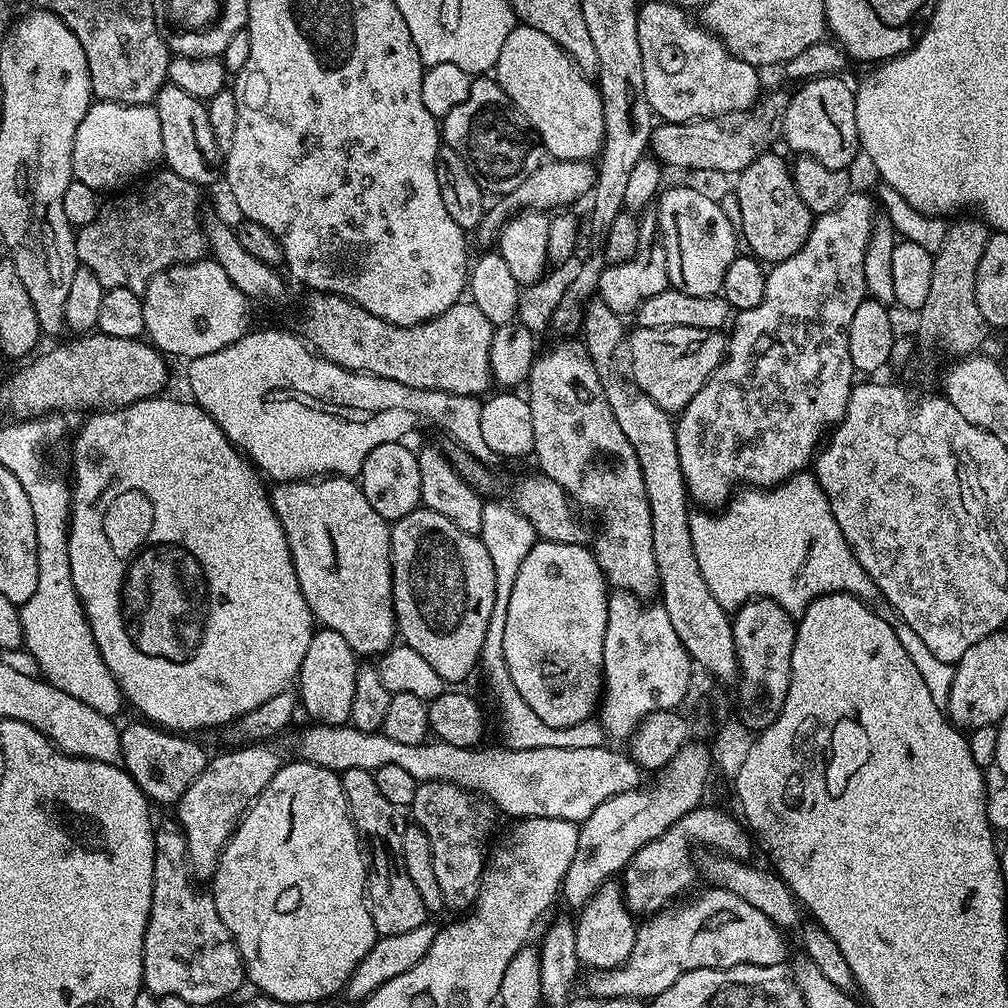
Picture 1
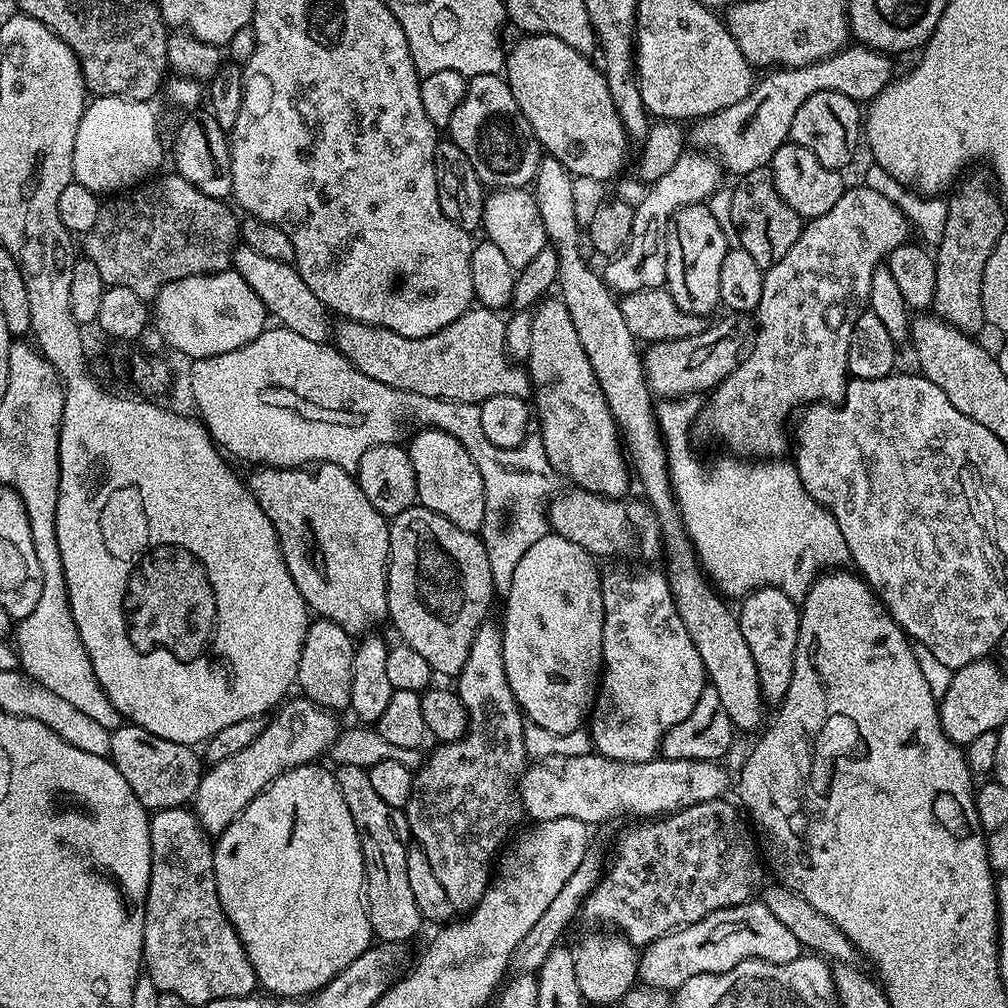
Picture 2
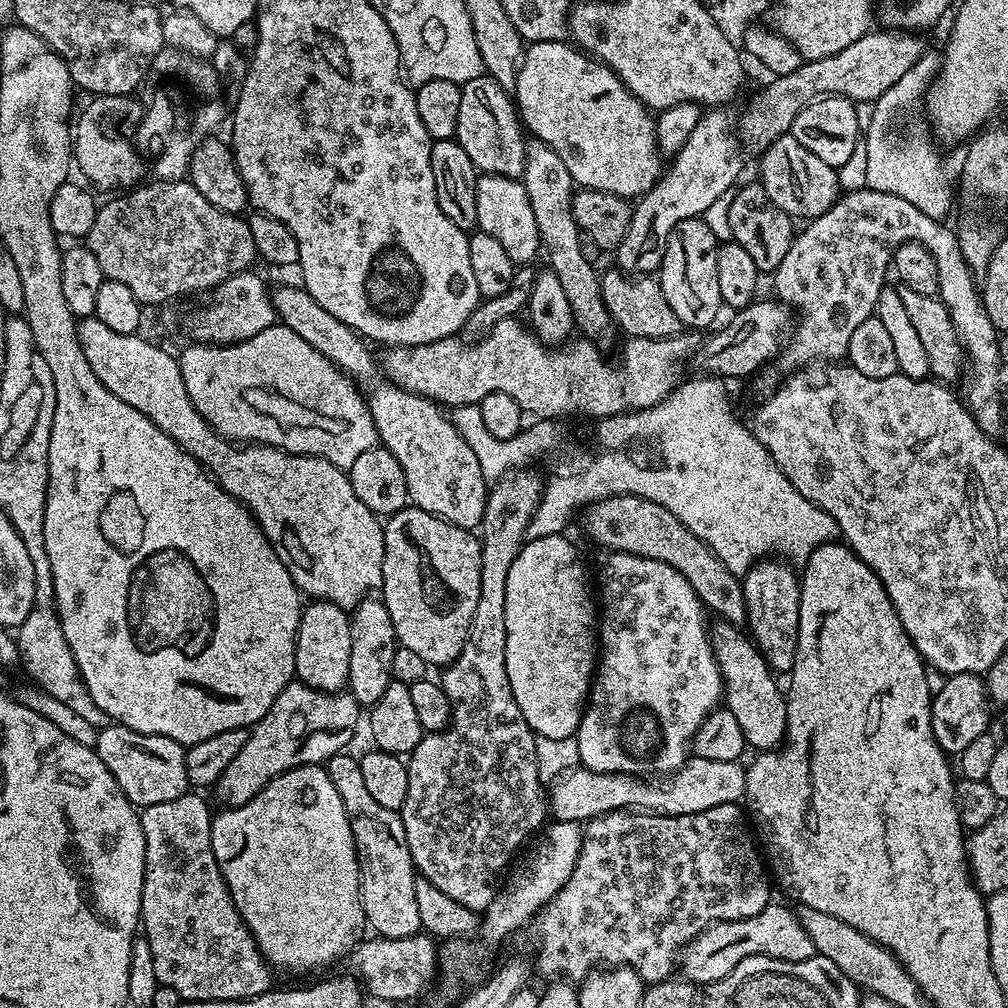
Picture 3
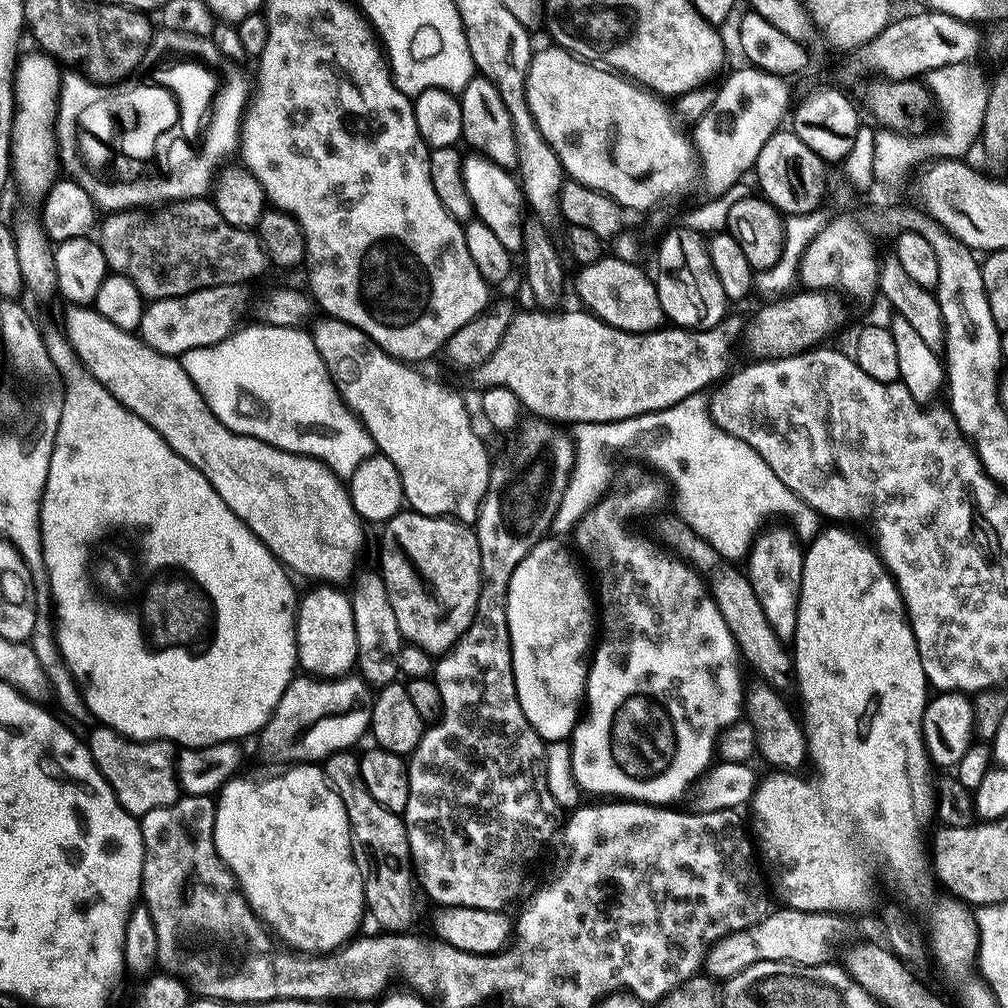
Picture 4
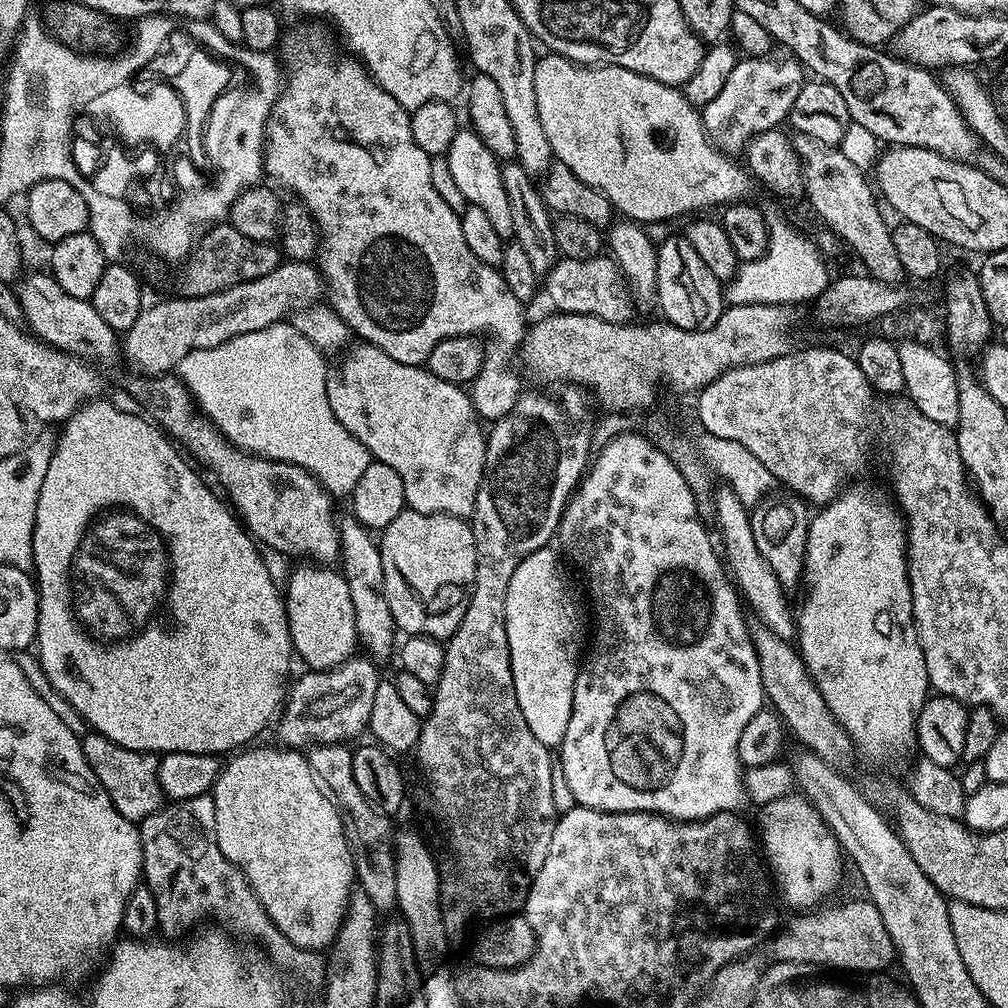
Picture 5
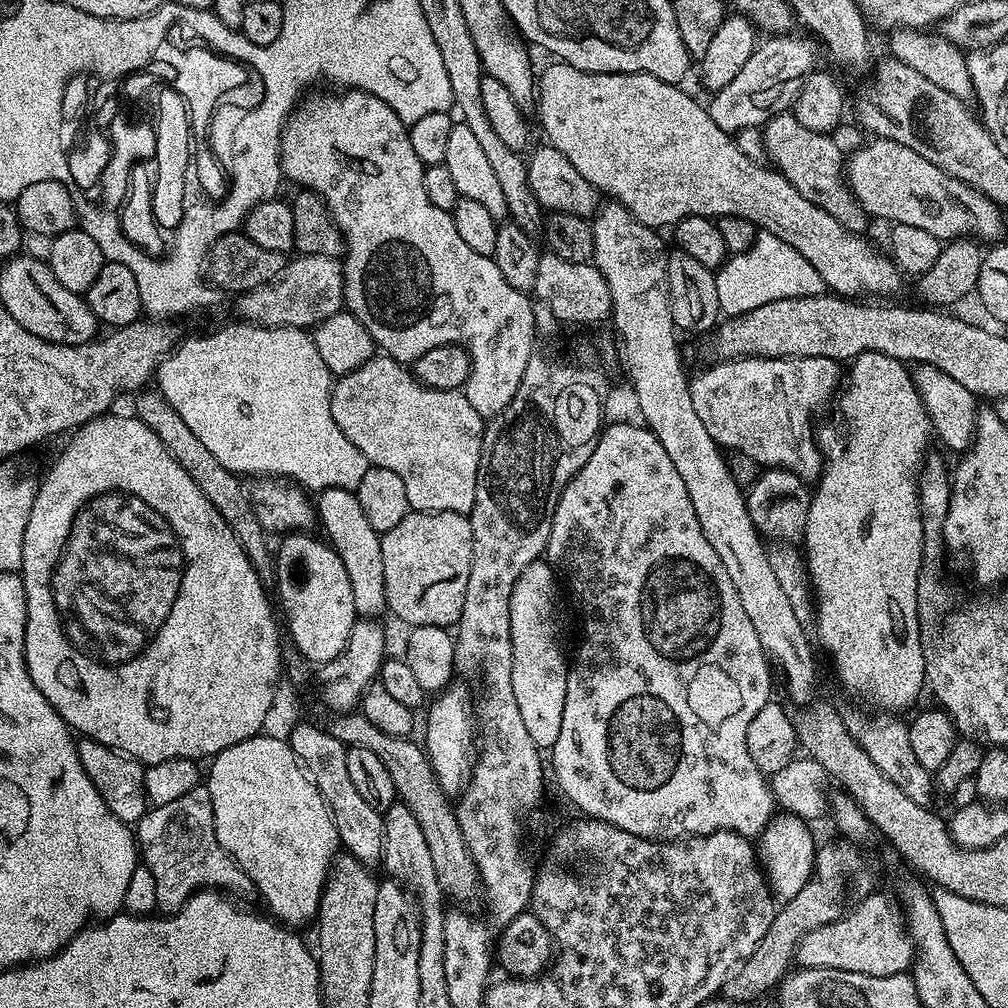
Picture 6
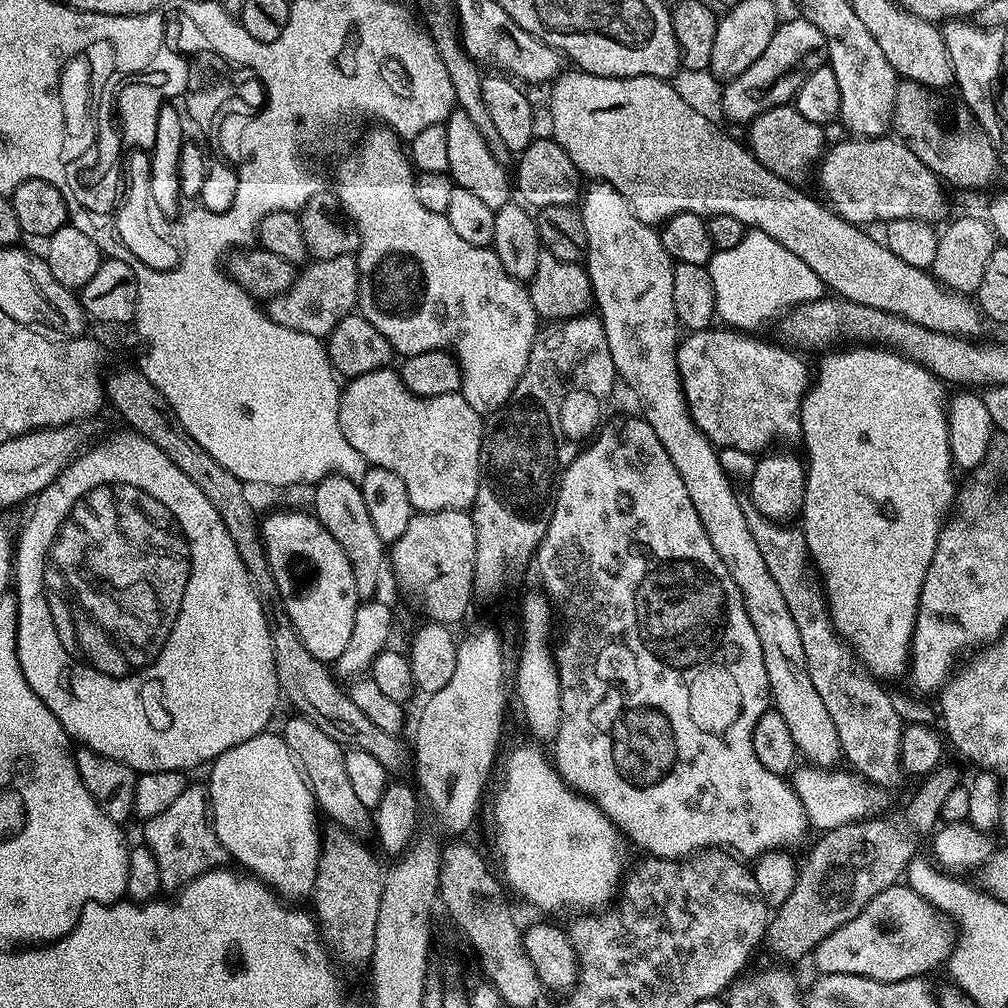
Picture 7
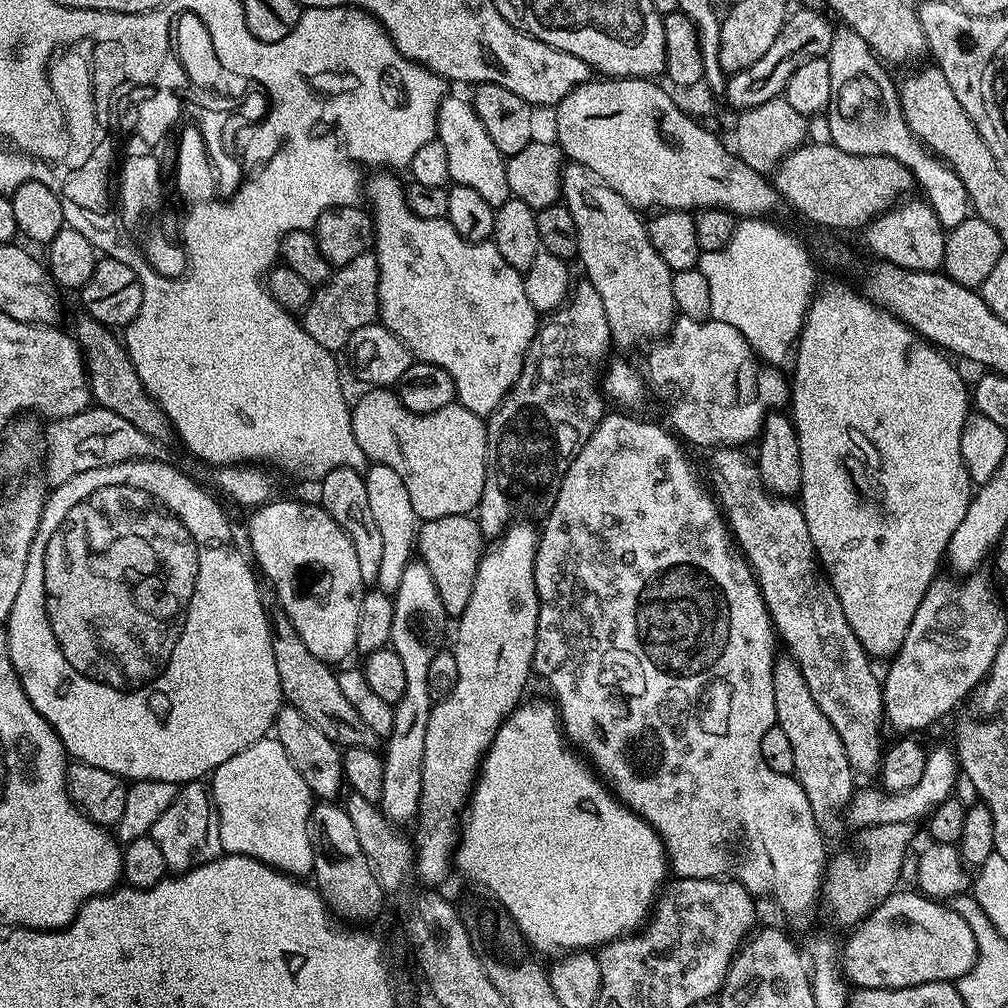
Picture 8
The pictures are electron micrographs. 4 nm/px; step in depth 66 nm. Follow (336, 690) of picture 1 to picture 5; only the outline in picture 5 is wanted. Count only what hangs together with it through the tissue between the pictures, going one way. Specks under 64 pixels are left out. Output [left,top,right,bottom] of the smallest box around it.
[283,562,358,670]

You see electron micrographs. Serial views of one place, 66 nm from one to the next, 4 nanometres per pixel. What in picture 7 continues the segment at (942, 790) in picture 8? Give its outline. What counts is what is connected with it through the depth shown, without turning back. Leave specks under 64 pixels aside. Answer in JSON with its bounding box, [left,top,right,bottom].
[790,766,888,830]

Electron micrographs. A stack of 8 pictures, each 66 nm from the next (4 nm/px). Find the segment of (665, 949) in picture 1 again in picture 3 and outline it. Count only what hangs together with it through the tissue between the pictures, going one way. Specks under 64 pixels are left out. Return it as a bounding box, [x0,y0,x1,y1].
[678,902,817,986]

